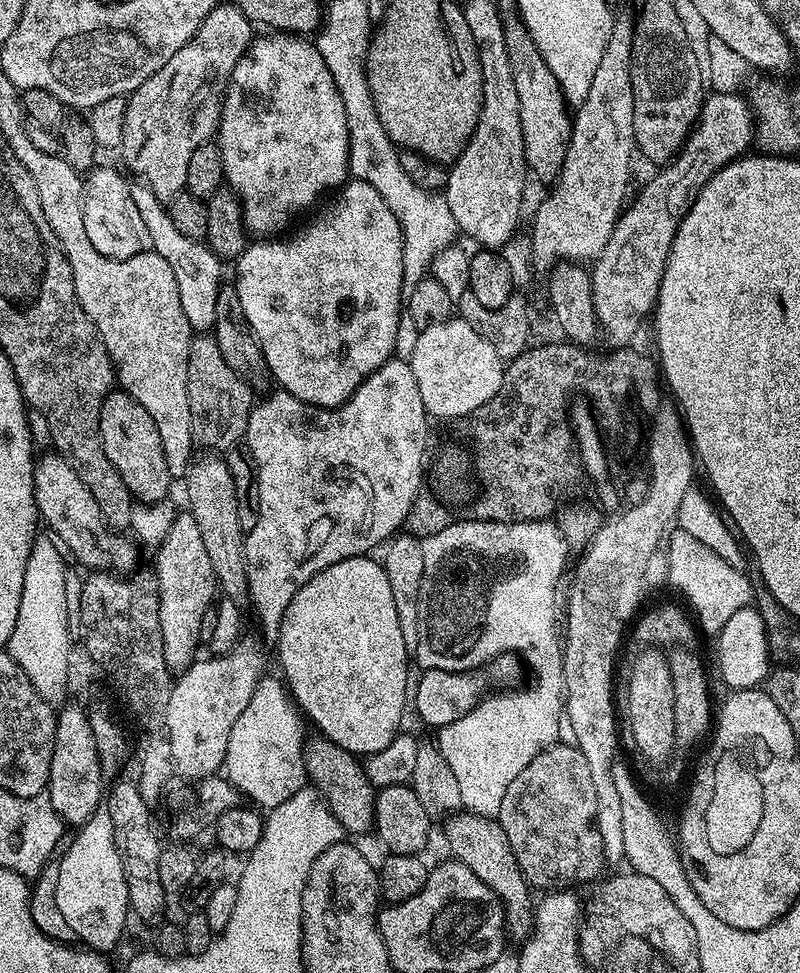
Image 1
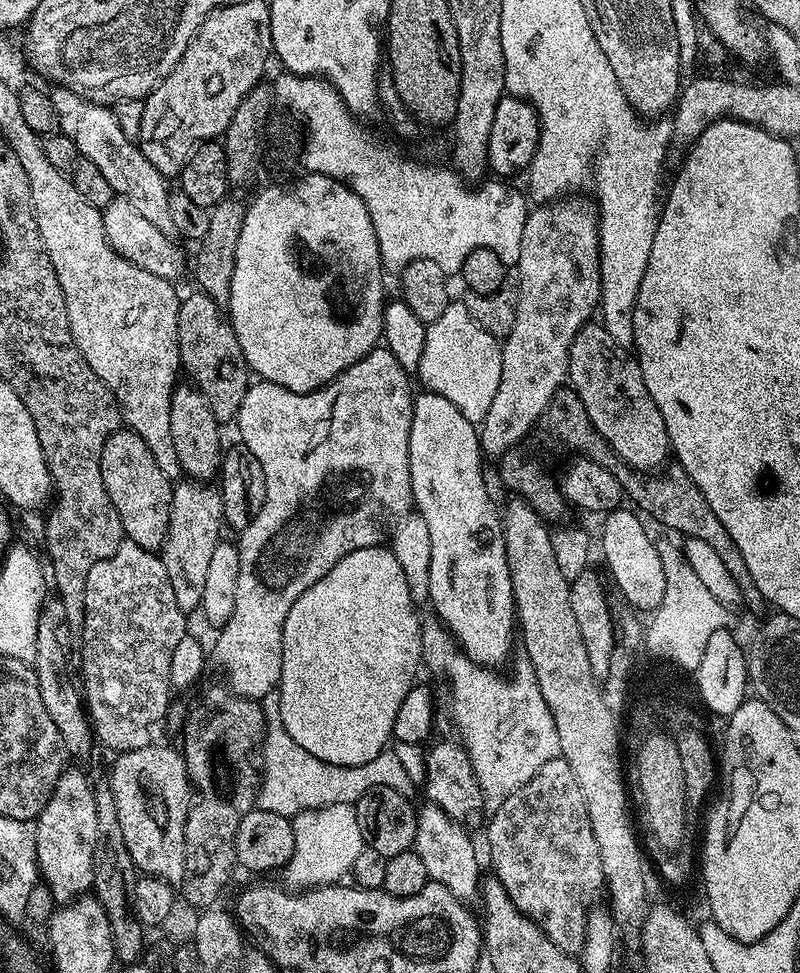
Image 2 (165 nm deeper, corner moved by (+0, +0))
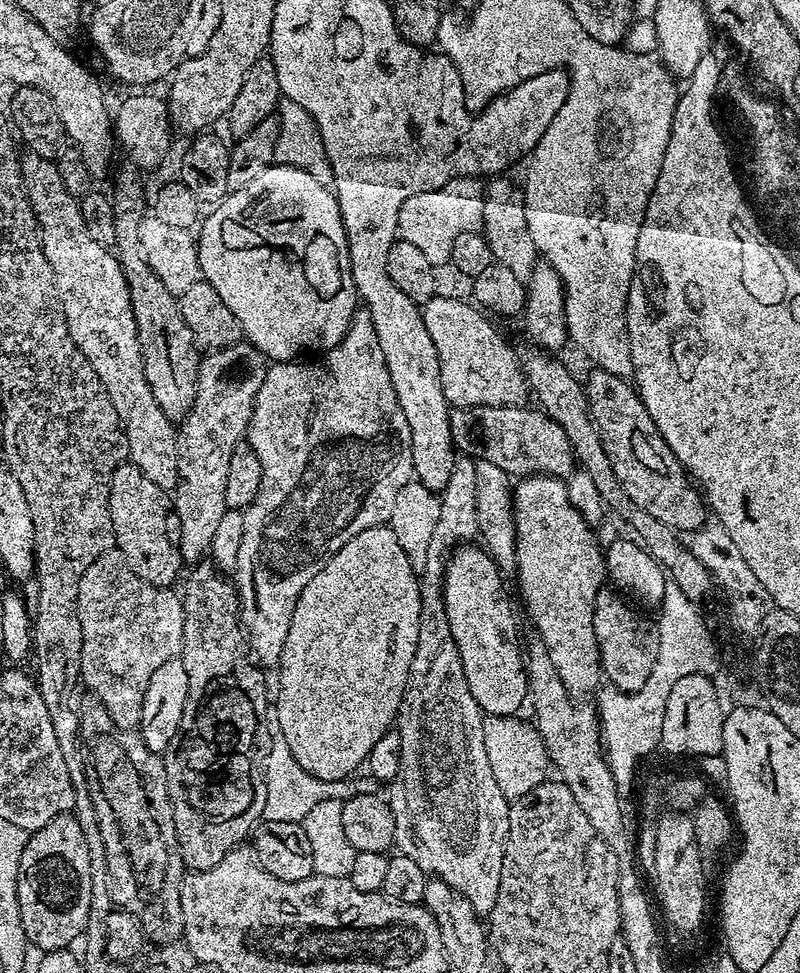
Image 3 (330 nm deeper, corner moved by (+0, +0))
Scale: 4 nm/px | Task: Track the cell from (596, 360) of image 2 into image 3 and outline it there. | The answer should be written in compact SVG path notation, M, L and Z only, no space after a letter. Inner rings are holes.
M601 368L589 371L583 385L606 458L610 458L610 466L614 466L614 474L618 474L626 495L650 518L658 518L658 522L677 534L689 534L704 527L710 516L706 501L679 458L666 446L635 387Z

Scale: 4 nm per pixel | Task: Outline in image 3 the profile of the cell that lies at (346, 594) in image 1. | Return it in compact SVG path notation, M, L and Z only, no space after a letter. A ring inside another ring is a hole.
M387 526L362 530L362 534L354 534L318 574L314 574L310 586L302 590L298 602L294 606L294 618L290 622L290 634L286 634L286 646L282 646L282 658L278 665L280 671L280 689L274 692L274 724L286 738L286 746L290 746L290 754L294 754L298 766L306 770L306 774L314 774L314 778L323 780L347 780L367 761L370 750L378 743L382 734L393 731L396 717L400 715L402 698L406 690L406 682L410 674L410 662L414 662L414 650L418 646L418 618L420 617L420 581L418 573L410 566L410 558L406 558L406 550L398 546L398 538L394 538L394 530Z

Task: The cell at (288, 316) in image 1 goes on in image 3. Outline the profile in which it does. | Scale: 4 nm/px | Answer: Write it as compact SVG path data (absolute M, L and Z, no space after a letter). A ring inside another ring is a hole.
M273 163L272 167L262 170L262 174L258 174L258 178L254 182L250 182L250 186L246 186L237 192L229 192L219 204L211 209L212 212L203 217L202 223L198 228L198 239L196 241L196 249L198 250L198 262L200 263L200 275L210 286L214 286L214 290L218 290L218 298L222 298L222 302L226 302L226 306L230 306L230 314L234 314L240 323L240 331L246 337L247 343L253 344L262 355L272 362L292 362L300 356L303 352L316 352L312 354L323 354L329 348L336 348L342 342L342 338L348 332L350 322L354 318L354 314L358 310L358 297L356 294L356 287L354 286L354 278L350 270L350 254L348 253L348 239L346 238L346 230L342 226L342 214L340 207L336 201L336 193L332 188L322 186L322 182L317 182L310 174L306 174L306 170L298 170L294 166L286 166L285 164Z

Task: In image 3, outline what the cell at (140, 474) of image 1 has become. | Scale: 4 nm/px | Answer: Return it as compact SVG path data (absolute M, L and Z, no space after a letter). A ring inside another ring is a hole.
M131 462L119 464L110 478L110 518L114 526L116 535L115 547L124 555L130 570L138 574L146 582L150 582L159 588L166 588L175 585L176 575L182 569L180 558L180 523L176 513L176 505L169 489L157 486L155 482L150 482L142 470Z

